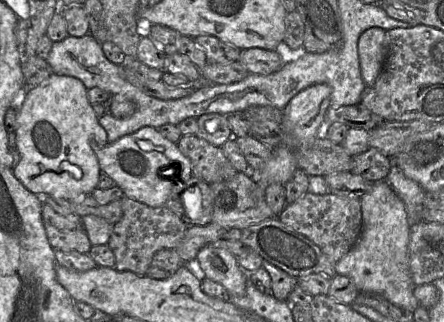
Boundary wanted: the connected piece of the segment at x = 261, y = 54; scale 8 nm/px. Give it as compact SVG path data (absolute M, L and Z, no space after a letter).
M281 42L276 50L243 49L240 52L239 62L247 69L249 74L269 75L294 60L293 55L299 53L292 52L284 42Z

